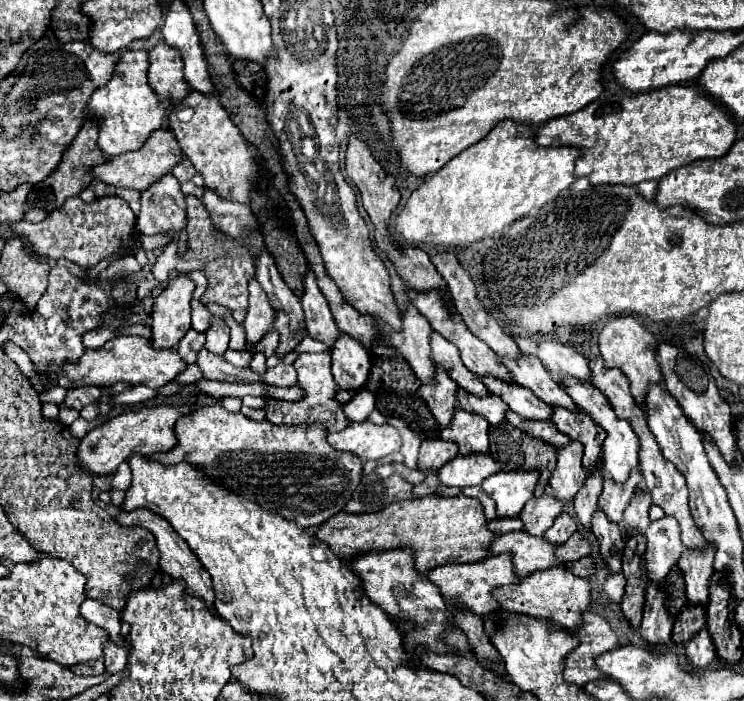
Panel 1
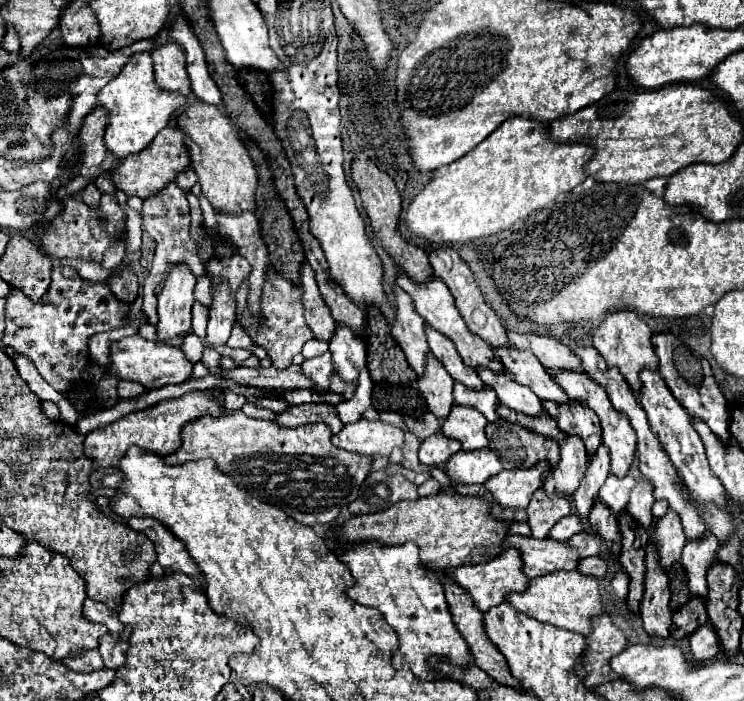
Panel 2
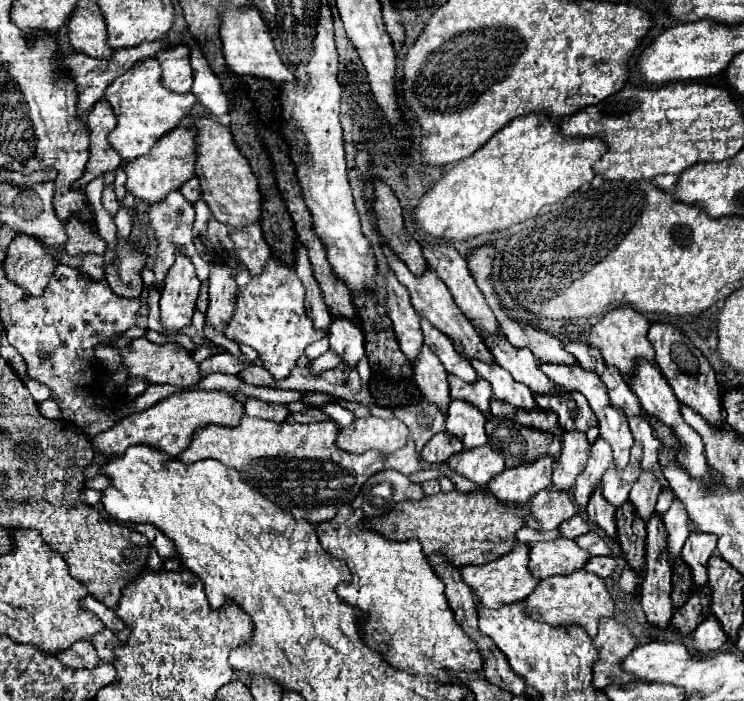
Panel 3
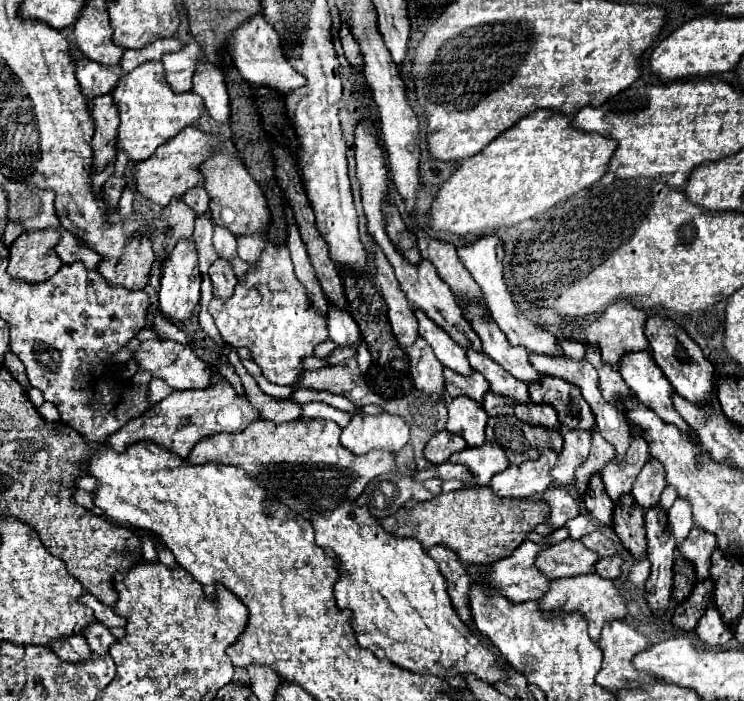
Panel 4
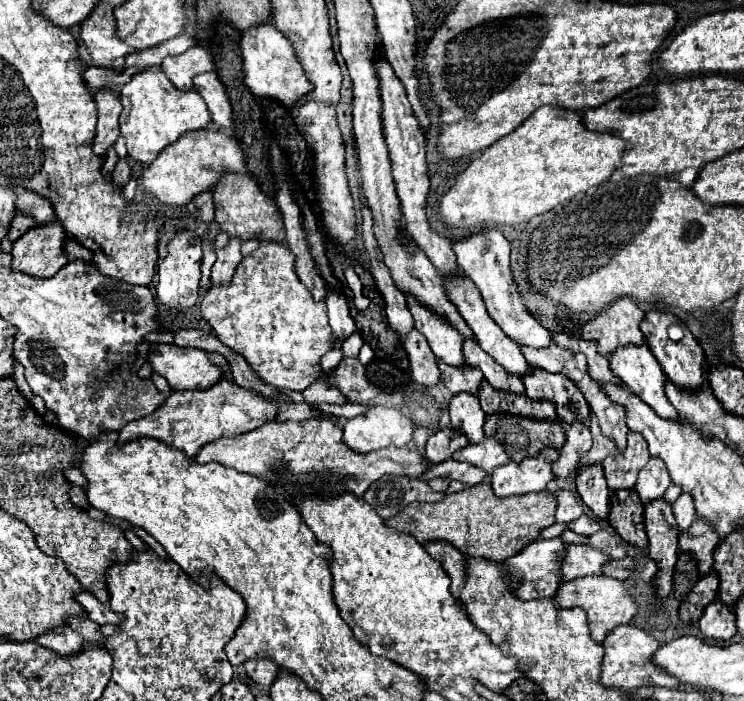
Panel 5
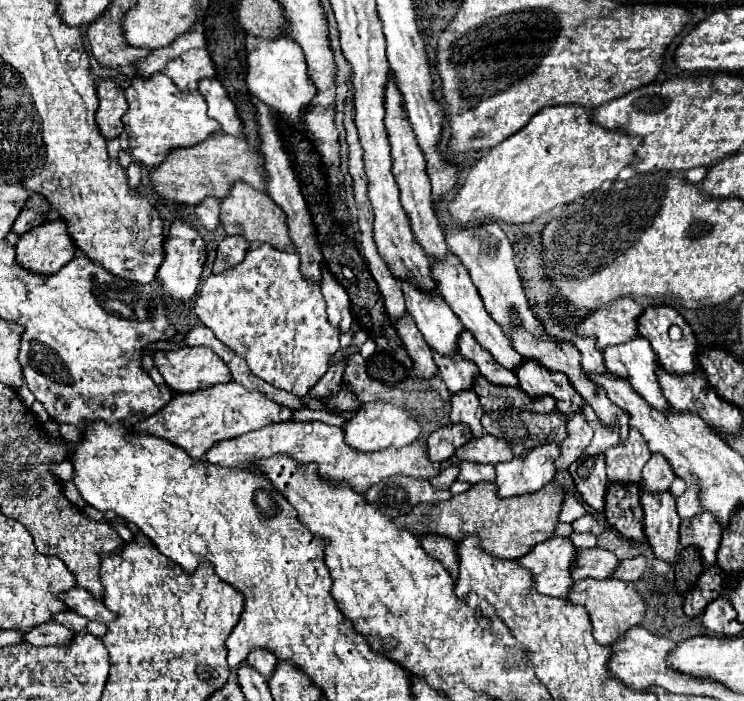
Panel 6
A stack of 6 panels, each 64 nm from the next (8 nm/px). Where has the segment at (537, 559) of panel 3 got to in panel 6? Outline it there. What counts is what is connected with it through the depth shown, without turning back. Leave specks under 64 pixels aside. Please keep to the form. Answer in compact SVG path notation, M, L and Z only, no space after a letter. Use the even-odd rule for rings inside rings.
M580 548L580 558L576 566L572 566L572 578L584 580L584 578L594 578L594 580L608 580L614 576L616 566L620 560L604 548Z

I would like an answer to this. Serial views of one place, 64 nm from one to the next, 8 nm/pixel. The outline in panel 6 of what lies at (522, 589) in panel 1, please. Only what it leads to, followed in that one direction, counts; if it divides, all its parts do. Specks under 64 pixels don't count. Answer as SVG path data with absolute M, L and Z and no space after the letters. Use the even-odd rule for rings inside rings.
M618 578L608 582L596 582L596 580L578 580L576 590L568 596L570 602L580 604L588 610L592 626L594 626L594 638L600 644L612 644L620 636L624 636L630 628L640 626L646 616L646 602L642 594L634 588L634 584L622 582Z

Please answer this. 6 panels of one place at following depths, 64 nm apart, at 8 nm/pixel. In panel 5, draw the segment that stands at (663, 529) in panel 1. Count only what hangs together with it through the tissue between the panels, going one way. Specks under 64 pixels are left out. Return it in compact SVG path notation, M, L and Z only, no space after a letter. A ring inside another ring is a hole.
M682 494L674 504L674 516L676 516L676 522L678 522L678 528L680 532L682 530L688 530L688 526L692 524L692 520L696 520L696 508L694 508L694 500L690 494Z

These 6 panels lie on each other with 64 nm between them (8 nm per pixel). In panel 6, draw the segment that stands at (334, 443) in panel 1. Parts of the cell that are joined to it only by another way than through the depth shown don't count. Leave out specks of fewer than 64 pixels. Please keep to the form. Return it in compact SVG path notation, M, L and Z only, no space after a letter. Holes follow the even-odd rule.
M368 402L362 404L362 408L348 420L348 424L344 426L344 434L346 434L346 442L362 452L374 452L374 450L384 450L388 446L396 446L402 448L414 440L418 440L422 428L420 424L400 406L394 406L390 402Z

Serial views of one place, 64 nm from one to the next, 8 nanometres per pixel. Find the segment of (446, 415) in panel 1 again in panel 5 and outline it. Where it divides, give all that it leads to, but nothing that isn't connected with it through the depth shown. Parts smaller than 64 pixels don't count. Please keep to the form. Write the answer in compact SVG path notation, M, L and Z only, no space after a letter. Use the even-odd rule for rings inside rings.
M414 328L408 332L402 344L404 344L404 350L408 352L414 380L424 386L434 386L440 380L440 370L436 364L436 356L432 354L426 338Z

